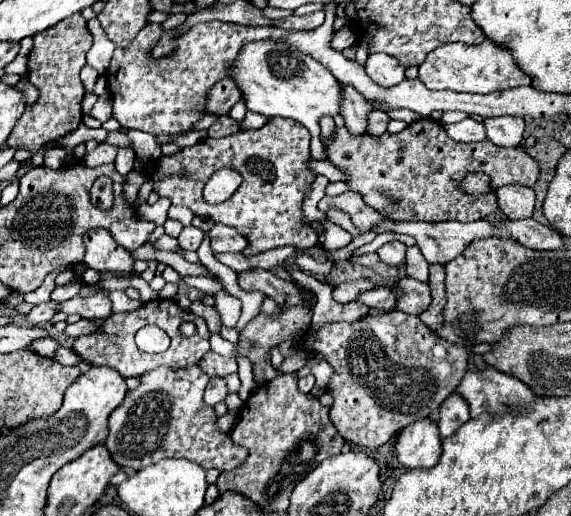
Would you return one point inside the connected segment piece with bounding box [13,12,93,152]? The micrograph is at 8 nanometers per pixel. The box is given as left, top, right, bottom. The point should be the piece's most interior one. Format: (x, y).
(59, 53)

